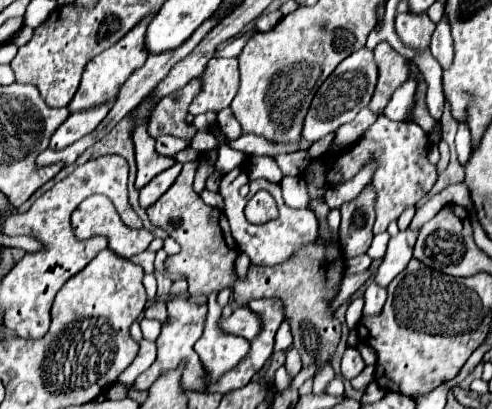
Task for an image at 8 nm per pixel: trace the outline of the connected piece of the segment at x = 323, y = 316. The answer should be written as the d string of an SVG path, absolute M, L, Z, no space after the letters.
M320 224L320 238L316 244L298 250L288 262L280 266L250 266L246 280L238 280L232 288L232 298L244 306L254 298L276 296L284 302L284 316L292 324L294 348L300 352L304 368L316 366L316 372L330 364L336 346L340 342L342 326L332 324L332 312L328 308L334 290L340 284L344 272L344 254L338 246L328 242L328 224Z

